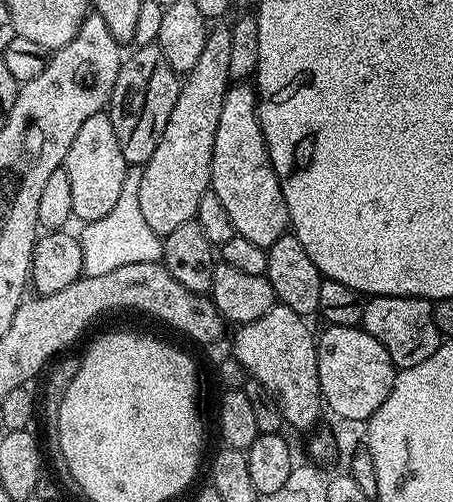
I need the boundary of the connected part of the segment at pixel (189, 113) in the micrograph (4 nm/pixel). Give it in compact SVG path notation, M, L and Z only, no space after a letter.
M225 21L209 27L202 56L195 63L195 69L181 79L179 101L175 101L175 109L171 109L171 121L167 121L167 129L163 129L163 137L159 137L159 146L141 167L139 209L147 225L159 236L170 235L179 225L194 222L199 201L203 193L210 190L215 128L219 125L219 112L223 110L223 97L231 86L232 32L232 26Z

